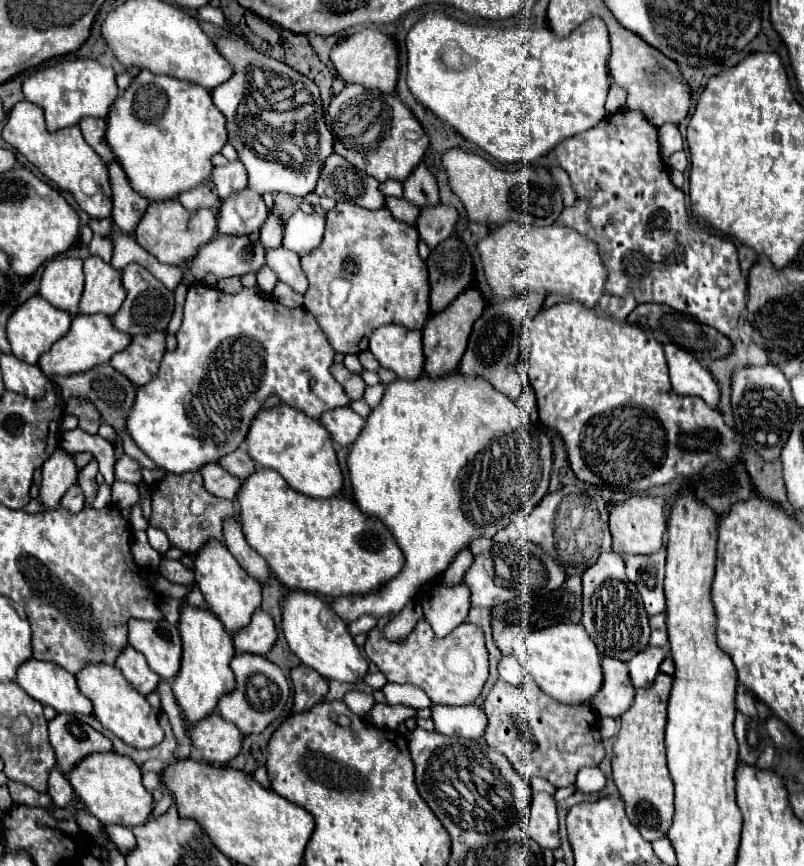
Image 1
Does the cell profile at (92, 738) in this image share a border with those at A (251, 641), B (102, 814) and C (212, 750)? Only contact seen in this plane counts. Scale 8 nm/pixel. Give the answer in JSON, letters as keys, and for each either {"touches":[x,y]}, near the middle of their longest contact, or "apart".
{"A":"apart","B":{"touches":[87,756]},"C":"apart"}

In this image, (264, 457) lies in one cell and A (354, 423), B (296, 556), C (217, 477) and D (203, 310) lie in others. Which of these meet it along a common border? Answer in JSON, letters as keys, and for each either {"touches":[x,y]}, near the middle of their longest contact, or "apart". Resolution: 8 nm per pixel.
{"A":{"touches":[328,432]},"B":{"touches":[295,488]},"C":"apart","D":{"touches":[300,410]}}

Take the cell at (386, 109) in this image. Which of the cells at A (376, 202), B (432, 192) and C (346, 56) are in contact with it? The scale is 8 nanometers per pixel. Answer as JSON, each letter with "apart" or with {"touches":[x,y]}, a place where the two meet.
{"A":{"touches":[357,166]},"B":{"touches":[412,170]},"C":{"touches":[369,88]}}

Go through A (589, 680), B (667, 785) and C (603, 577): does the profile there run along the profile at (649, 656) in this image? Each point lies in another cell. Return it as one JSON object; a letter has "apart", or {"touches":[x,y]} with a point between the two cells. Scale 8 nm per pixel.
{"A":"apart","B":{"touches":[648,683]},"C":{"touches":[638,651]}}

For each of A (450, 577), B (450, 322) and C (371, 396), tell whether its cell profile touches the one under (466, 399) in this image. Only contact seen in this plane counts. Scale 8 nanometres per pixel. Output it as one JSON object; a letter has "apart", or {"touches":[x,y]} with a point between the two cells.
{"A":{"touches":[452,560]},"B":{"touches":[439,376]},"C":{"touches":[380,399]}}

